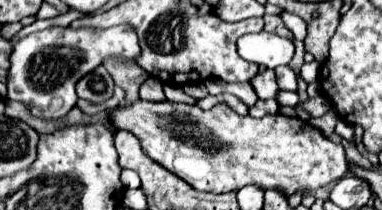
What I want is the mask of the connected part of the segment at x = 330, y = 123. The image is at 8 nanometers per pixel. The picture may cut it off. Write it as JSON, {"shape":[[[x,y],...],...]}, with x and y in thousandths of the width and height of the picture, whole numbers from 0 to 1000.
{"shape":[[[856,529],[846,557],[835,557],[835,567],[814,567],[809,586],[814,586],[814,595],[825,595],[830,614],[840,614],[840,624],[846,624],[846,643],[856,643],[856,652],[861,652],[861,643],[877,624],[882,576],[887,576],[887,548],[882,548],[877,529]]]}

